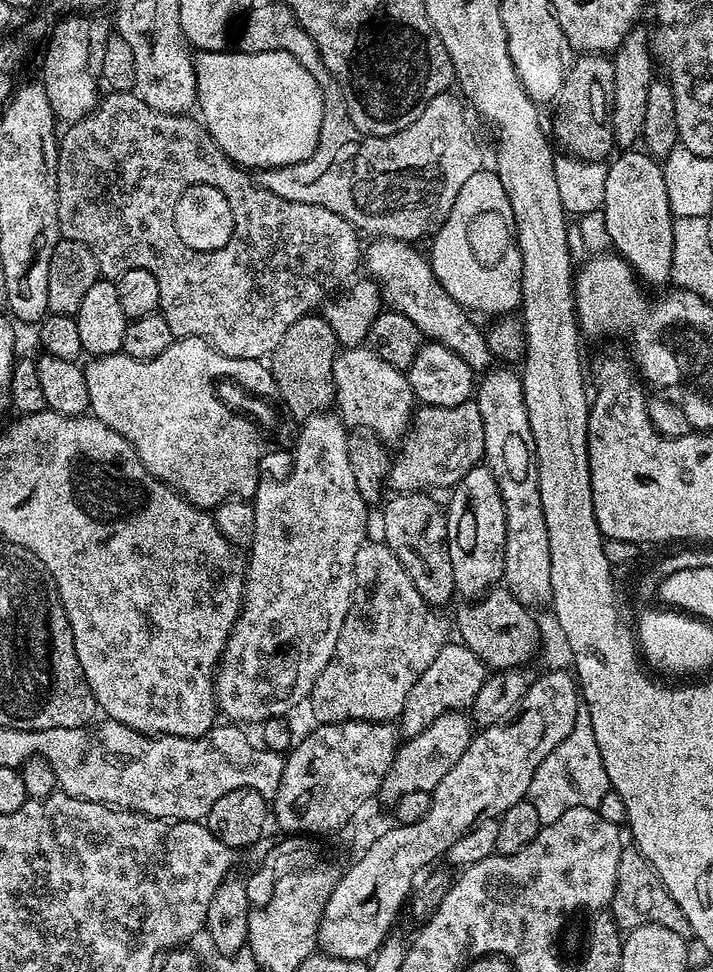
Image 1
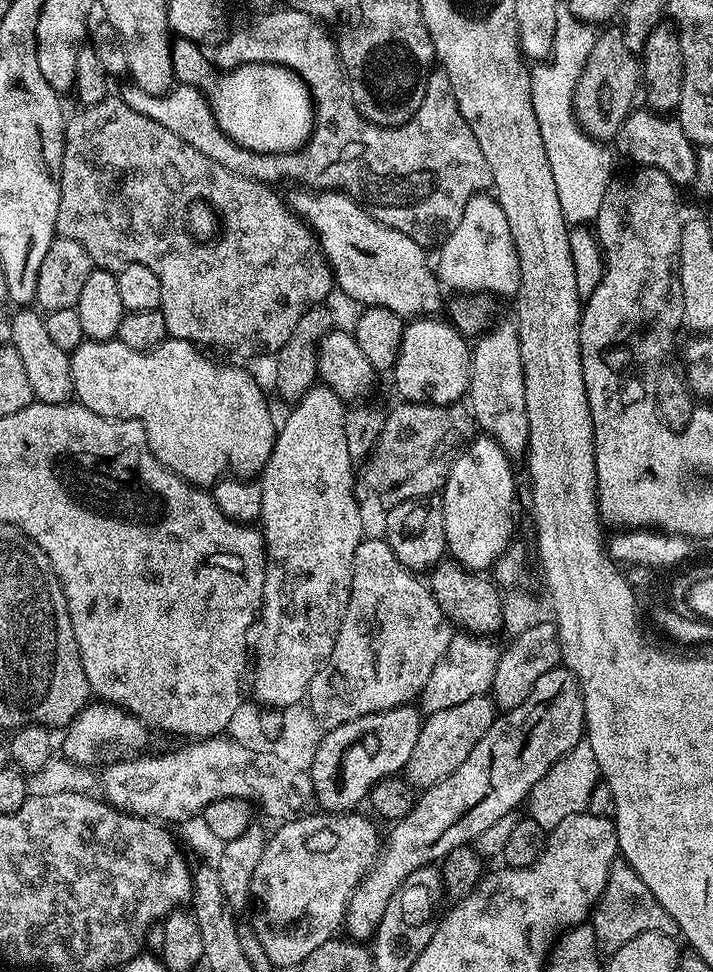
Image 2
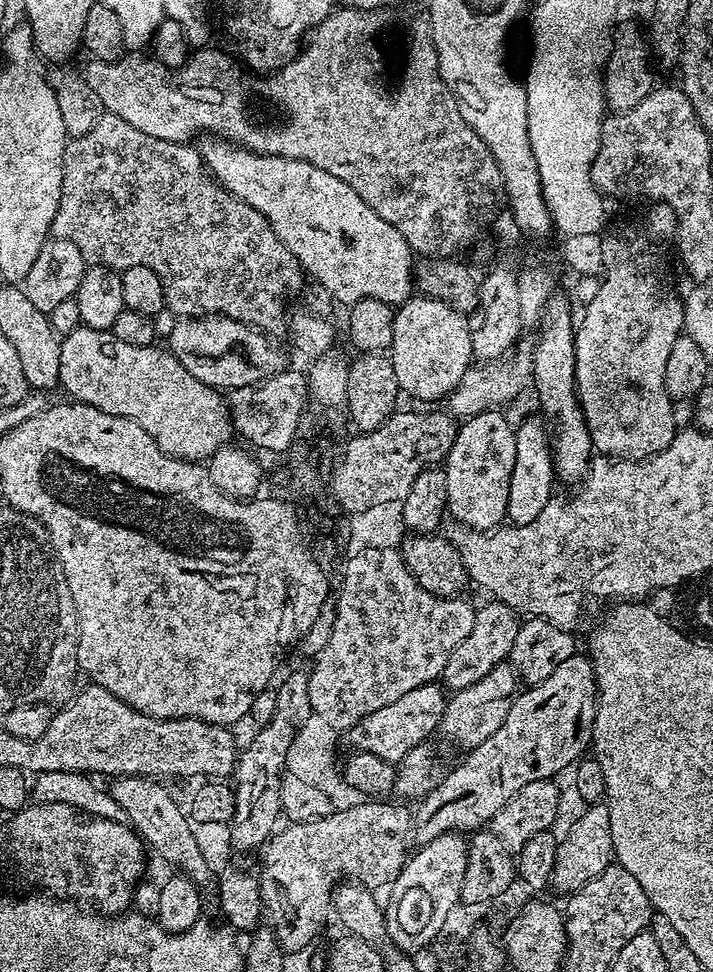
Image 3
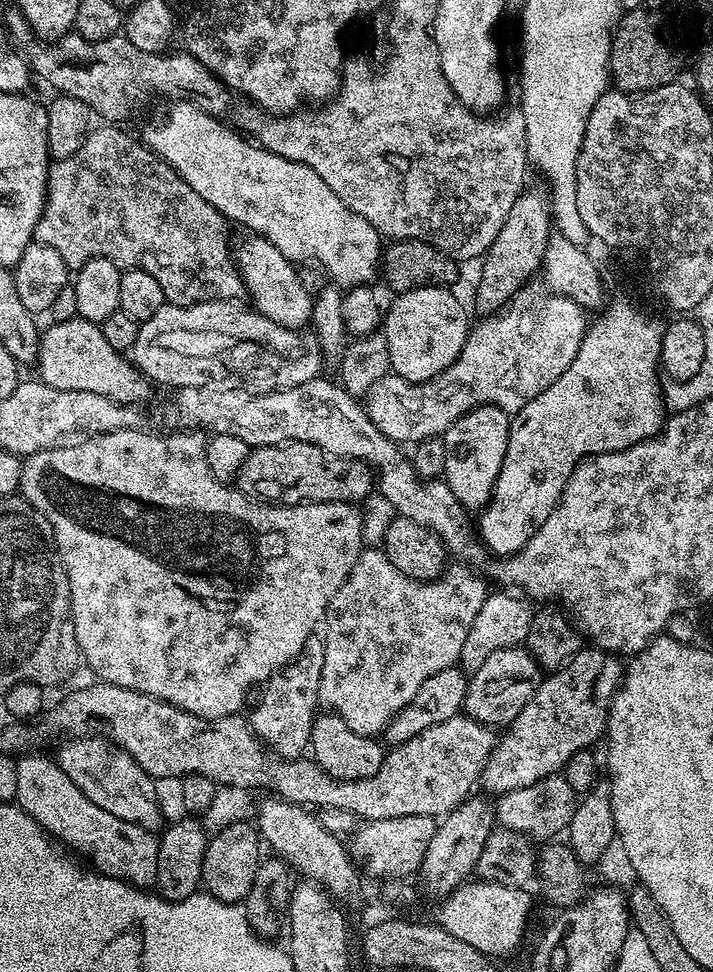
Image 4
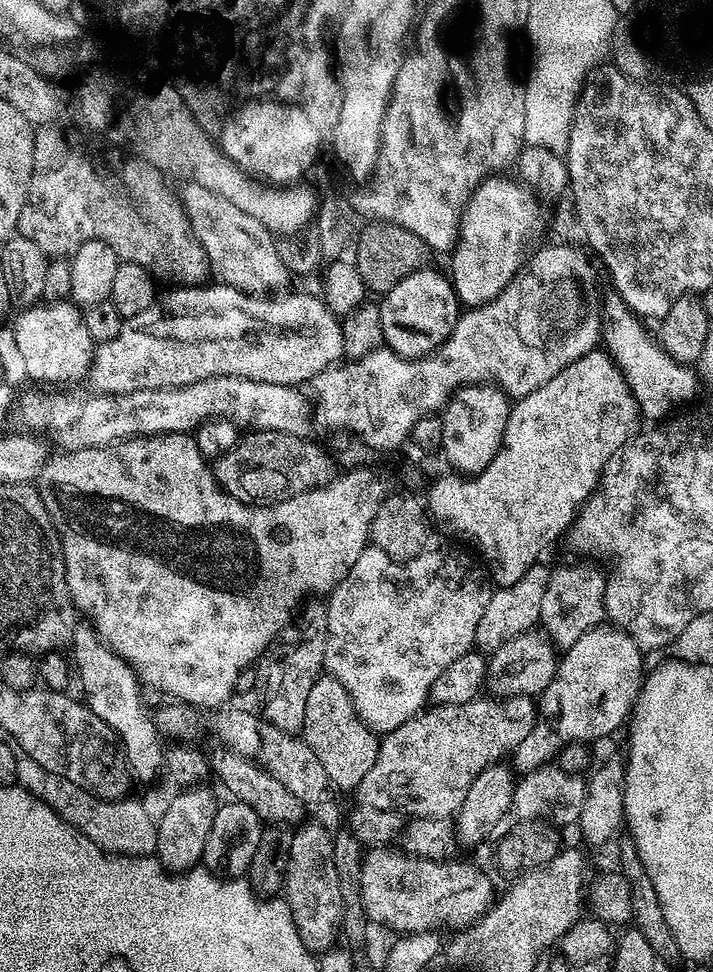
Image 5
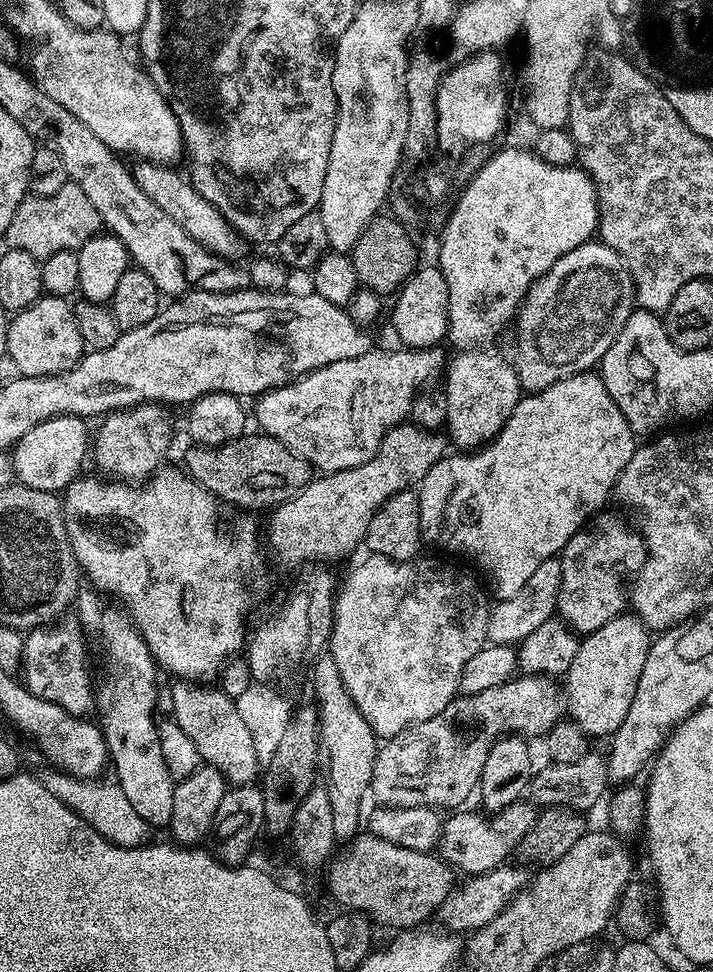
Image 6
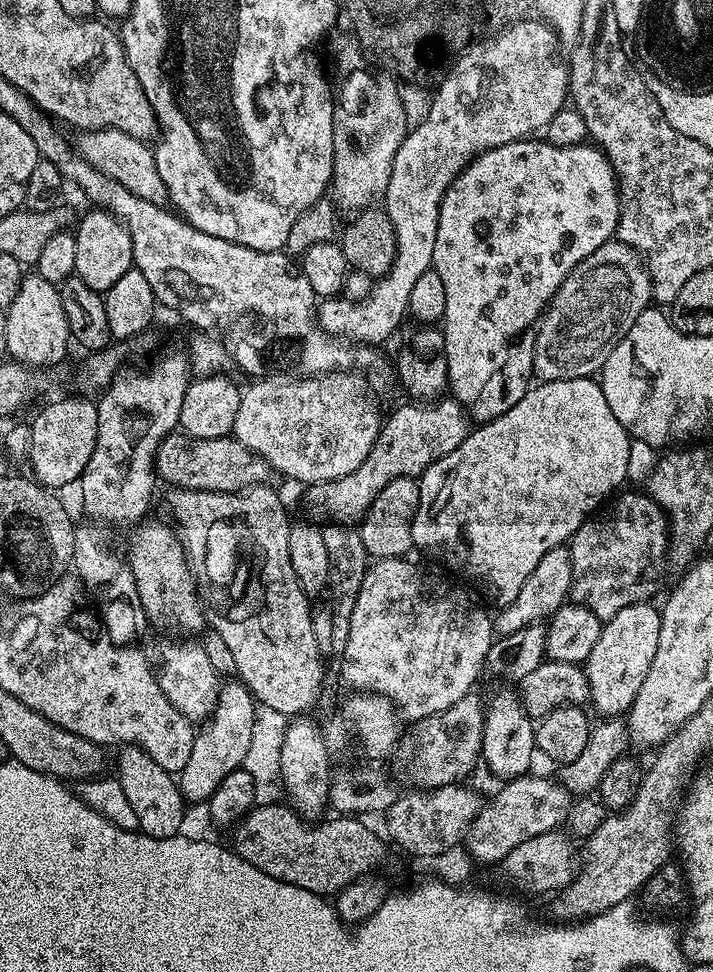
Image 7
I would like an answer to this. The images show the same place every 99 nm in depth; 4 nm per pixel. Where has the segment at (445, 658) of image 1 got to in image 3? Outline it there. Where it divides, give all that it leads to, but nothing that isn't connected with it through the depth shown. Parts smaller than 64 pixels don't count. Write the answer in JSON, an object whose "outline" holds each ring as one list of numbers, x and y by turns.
{"outline":[[499,602,487,603,476,608,474,630,470,630,470,634,466,634,466,638,462,638,458,646,454,646,454,654,446,658,442,677,445,689,457,692,466,686,474,686,482,678,486,678,486,674,490,674,494,666,508,660,510,650,514,646,514,638,518,638,518,630,522,623,521,617,510,606]]}

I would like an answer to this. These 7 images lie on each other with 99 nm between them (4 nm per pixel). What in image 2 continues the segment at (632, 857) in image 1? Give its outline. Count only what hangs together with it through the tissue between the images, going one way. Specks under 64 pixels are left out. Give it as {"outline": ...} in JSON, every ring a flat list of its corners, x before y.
{"outline":[[622,858,616,859,610,866,606,886,590,913,590,923,604,954,618,951,630,942,630,938,638,938,638,934,643,932,661,932,671,937,678,932,674,918,670,918,658,898,650,894,650,886,646,886,646,882,642,882,642,878,638,878,638,874]]}

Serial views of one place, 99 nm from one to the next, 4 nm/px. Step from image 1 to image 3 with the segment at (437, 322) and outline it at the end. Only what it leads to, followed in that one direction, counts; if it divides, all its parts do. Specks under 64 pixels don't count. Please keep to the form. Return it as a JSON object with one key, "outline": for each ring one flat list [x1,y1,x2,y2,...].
{"outline":[[219,138,205,139,198,151,213,178,234,194,246,206,254,206,270,222,274,234,286,246,294,258,303,266,305,273,315,283,326,286,330,290,333,301,337,305,351,306,359,300,378,298,378,302,386,302,393,306,405,304,414,295,414,253,406,238,386,222,386,218,378,218,342,178,334,178,334,174,326,174,326,170,318,170,305,160,282,158,281,156,262,156,257,152]]}

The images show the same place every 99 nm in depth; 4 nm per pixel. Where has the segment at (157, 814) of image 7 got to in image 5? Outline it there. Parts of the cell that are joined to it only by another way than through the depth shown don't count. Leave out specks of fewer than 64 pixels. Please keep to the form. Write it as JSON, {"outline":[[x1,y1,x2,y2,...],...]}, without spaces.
{"outline":[[91,630,77,631,72,637,70,653,76,659,76,668,80,671,80,680,88,691,86,703,88,709,106,726,116,731,123,747,128,765,137,781,152,780,165,767,166,758,161,752,152,732,148,729,148,714,144,710,144,700,140,697,142,685,136,678,136,673,120,657,114,655]]}

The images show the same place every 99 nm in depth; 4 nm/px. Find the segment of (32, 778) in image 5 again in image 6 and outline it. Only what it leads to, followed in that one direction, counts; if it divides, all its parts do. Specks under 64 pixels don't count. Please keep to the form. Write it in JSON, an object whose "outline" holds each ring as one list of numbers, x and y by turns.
{"outline":[[52,772,43,781,46,790,58,798,78,818,82,818,88,825,102,838,106,838,111,844,116,844,119,848,138,848,141,844,149,843,150,825,130,806,126,794,122,794,120,785,115,782,109,784,100,783,94,778,67,778,63,773]]}

